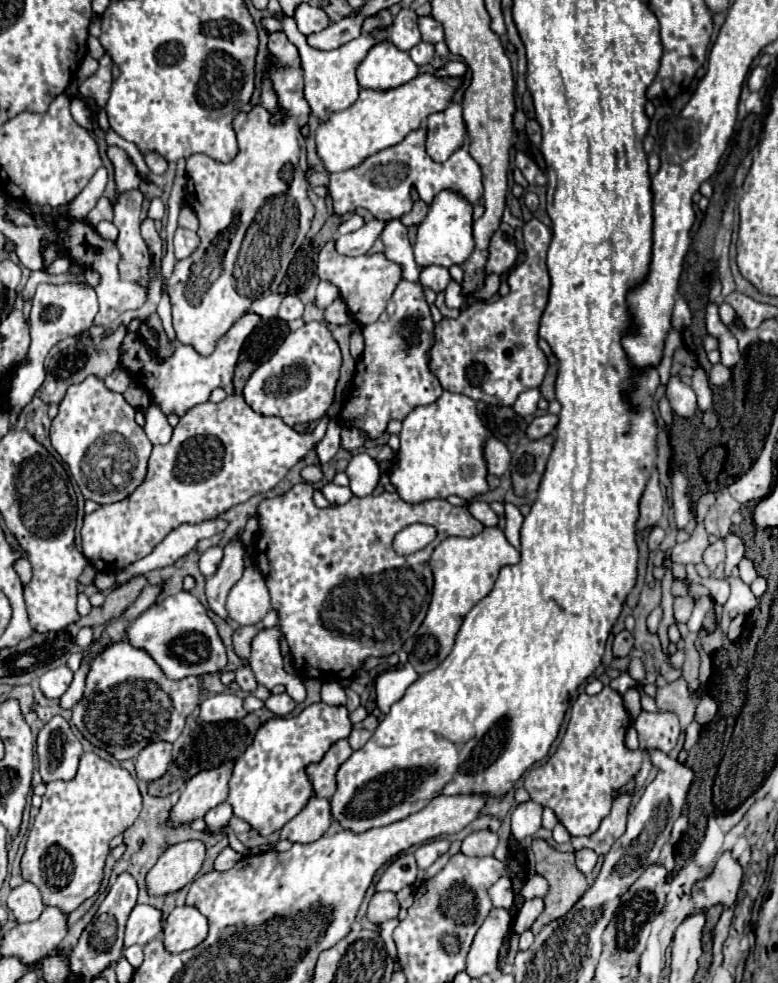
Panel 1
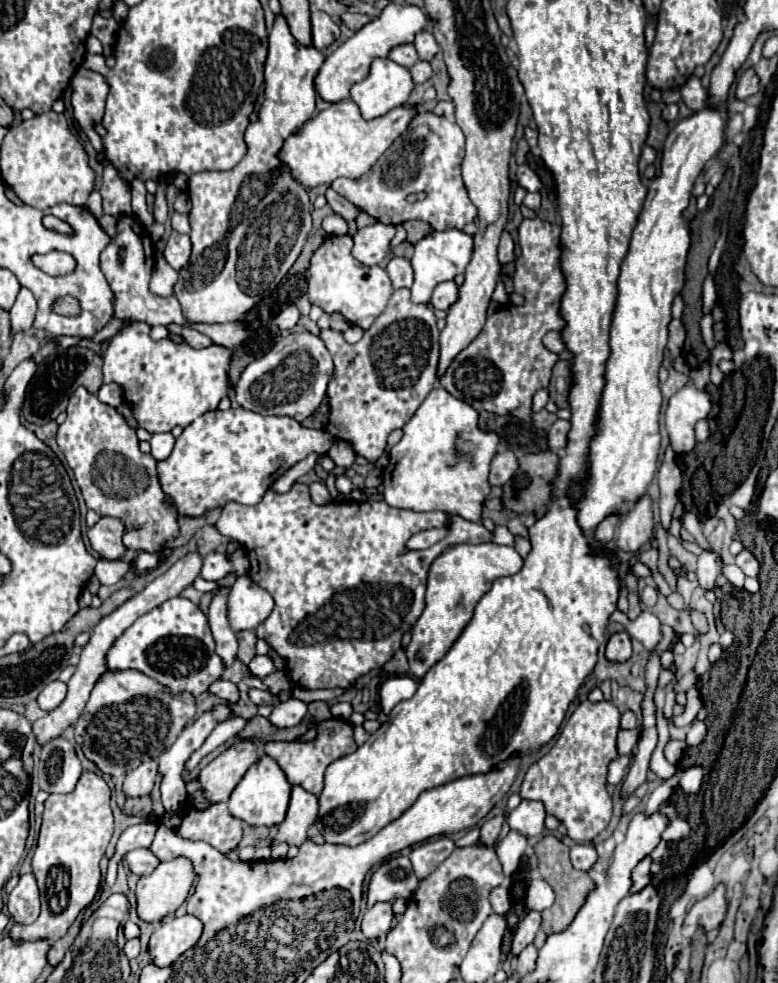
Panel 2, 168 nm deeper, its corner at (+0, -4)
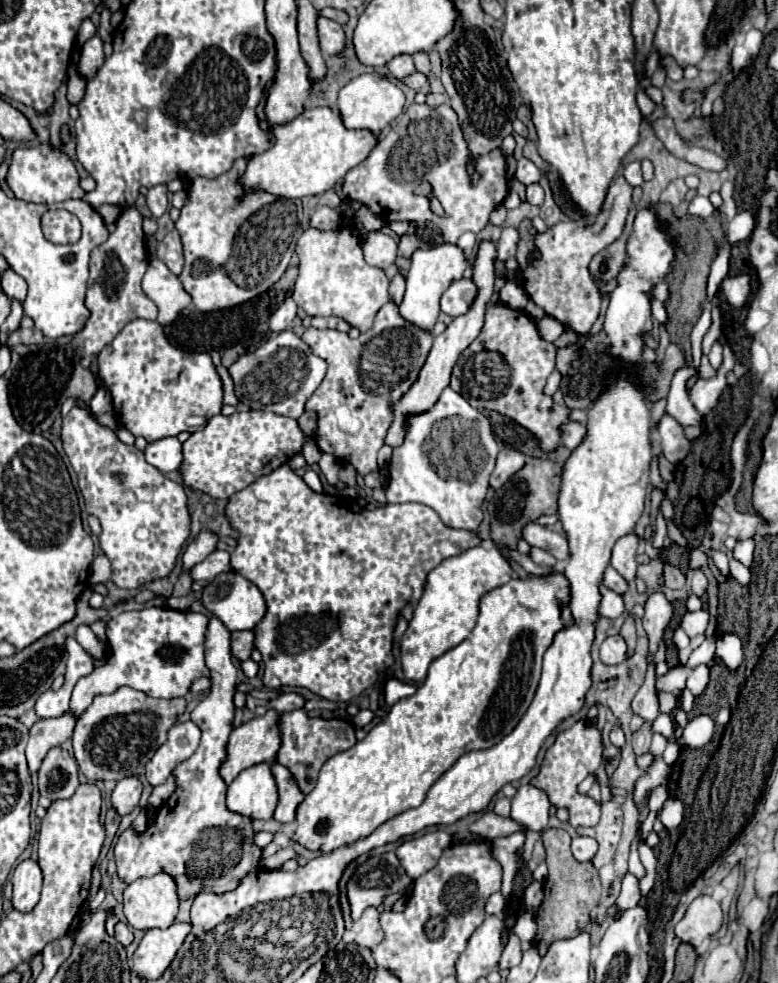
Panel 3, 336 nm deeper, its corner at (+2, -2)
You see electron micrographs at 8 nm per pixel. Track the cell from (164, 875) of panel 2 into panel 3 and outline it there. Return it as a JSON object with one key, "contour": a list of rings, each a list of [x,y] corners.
{"contour":[[[155,874],[131,882],[123,892],[123,914],[137,930],[167,928],[179,908],[177,886],[169,874]]]}

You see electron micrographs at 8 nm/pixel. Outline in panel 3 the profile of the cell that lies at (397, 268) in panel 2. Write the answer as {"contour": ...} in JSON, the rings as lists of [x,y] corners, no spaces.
{"contour":[[[397,274],[389,286],[389,298],[391,298],[391,302],[395,302],[399,306],[403,300],[403,294],[405,294],[405,278],[401,274]]]}

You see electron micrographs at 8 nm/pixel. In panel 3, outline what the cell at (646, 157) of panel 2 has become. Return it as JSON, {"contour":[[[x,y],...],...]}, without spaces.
{"contour":[[[631,162],[631,164],[623,170],[623,176],[627,178],[627,182],[629,182],[631,186],[641,186],[641,184],[643,184],[641,164],[639,164],[639,162]]]}

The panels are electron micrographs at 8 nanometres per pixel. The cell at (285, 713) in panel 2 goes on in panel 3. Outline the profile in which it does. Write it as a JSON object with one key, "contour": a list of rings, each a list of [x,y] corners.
{"contour":[[[293,710],[285,712],[281,716],[281,748],[277,752],[277,762],[287,766],[291,774],[295,776],[299,790],[303,794],[309,794],[317,782],[321,766],[335,756],[337,752],[349,750],[357,740],[355,740],[355,728],[347,720],[333,718],[333,720],[323,720],[323,718],[309,718],[305,710]]]}

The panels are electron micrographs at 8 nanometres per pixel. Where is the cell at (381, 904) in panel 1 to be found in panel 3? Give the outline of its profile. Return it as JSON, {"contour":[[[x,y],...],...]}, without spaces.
{"contour":[[[367,908],[363,916],[353,924],[353,932],[355,932],[355,944],[361,948],[373,950],[373,946],[381,944],[385,932],[379,926],[379,912],[375,908]]]}

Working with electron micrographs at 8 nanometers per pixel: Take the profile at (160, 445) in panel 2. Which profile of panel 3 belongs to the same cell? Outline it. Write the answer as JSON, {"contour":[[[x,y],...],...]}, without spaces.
{"contour":[[[163,438],[147,446],[145,450],[145,460],[155,466],[159,472],[167,474],[173,470],[179,470],[183,462],[183,452],[181,452],[181,442],[177,438]]]}

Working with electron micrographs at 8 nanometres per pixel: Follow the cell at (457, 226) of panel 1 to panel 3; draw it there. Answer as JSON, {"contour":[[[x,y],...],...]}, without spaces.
{"contour":[[[441,244],[435,248],[419,248],[413,256],[411,256],[411,268],[407,272],[407,292],[403,298],[403,304],[399,306],[399,314],[419,326],[421,330],[431,332],[441,310],[439,310],[439,298],[441,294],[451,286],[453,280],[459,280],[463,276],[467,268],[463,250],[455,244]]]}

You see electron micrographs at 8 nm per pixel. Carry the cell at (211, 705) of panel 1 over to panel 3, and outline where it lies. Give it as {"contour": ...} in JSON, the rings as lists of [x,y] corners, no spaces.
{"contour":[[[191,720],[171,726],[167,734],[167,742],[155,752],[155,756],[145,766],[147,782],[151,786],[163,784],[169,778],[171,770],[179,762],[185,762],[197,750],[199,738],[201,738],[201,732]]]}

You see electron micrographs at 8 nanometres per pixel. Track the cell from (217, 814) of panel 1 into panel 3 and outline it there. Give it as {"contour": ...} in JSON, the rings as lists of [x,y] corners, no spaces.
{"contour":[[[217,618],[209,620],[207,642],[205,642],[205,662],[207,662],[207,668],[211,670],[211,690],[209,690],[207,698],[203,698],[191,712],[191,720],[201,730],[201,744],[189,760],[185,760],[173,768],[175,790],[169,796],[169,800],[155,812],[147,830],[143,834],[137,834],[133,828],[127,828],[121,832],[121,836],[115,844],[117,876],[121,882],[131,884],[141,876],[153,876],[153,874],[165,872],[165,874],[173,876],[173,880],[177,882],[179,900],[191,900],[203,890],[213,892],[213,894],[225,894],[229,890],[235,890],[237,882],[245,874],[251,874],[253,870],[259,868],[259,858],[263,852],[263,848],[259,848],[253,842],[253,836],[255,836],[253,826],[251,826],[251,832],[245,830],[247,818],[231,812],[225,806],[227,786],[219,774],[219,768],[221,768],[221,762],[225,762],[225,756],[227,756],[225,748],[229,742],[229,734],[233,730],[233,718],[235,718],[233,696],[235,696],[235,686],[237,686],[237,670],[231,662],[231,632]]]}

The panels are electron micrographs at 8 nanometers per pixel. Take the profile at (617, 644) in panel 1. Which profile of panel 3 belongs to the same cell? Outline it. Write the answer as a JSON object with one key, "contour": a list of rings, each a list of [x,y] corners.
{"contour":[[[609,636],[601,644],[601,662],[605,664],[621,664],[627,656],[627,646],[621,636]]]}

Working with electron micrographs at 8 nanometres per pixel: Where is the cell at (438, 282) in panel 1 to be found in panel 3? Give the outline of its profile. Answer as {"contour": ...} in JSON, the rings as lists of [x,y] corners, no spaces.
{"contour":[[[465,278],[455,280],[441,296],[441,310],[451,318],[457,318],[469,310],[475,298],[477,298],[477,286],[473,280]]]}

